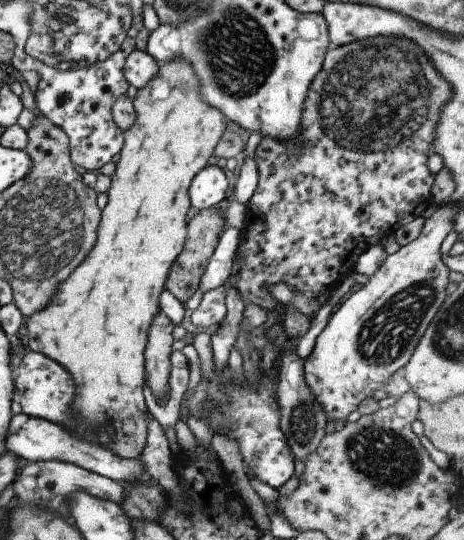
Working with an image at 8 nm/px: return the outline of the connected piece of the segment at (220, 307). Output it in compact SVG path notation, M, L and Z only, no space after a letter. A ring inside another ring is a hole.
M219 286L214 290L207 290L201 296L198 306L190 314L190 322L194 327L208 328L219 324L225 316L225 290Z

